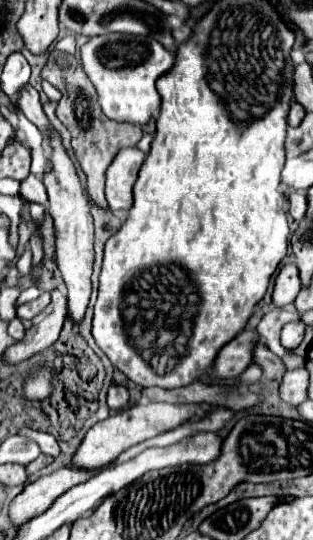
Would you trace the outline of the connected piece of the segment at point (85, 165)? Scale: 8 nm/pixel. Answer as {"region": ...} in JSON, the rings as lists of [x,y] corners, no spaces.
{"region":[[[53,50],[43,68],[43,80],[49,80],[53,86],[57,86],[63,92],[63,98],[59,100],[59,106],[57,106],[57,116],[71,132],[71,146],[75,150],[75,156],[77,156],[83,172],[87,174],[87,192],[89,192],[91,200],[97,202],[99,206],[107,208],[105,196],[103,196],[105,172],[121,148],[137,146],[137,140],[141,140],[143,132],[135,124],[113,122],[101,112],[101,106],[97,102],[97,92],[95,92],[93,84],[89,82],[89,78],[85,76],[85,72],[81,68],[81,60],[77,60],[75,56]]]}

